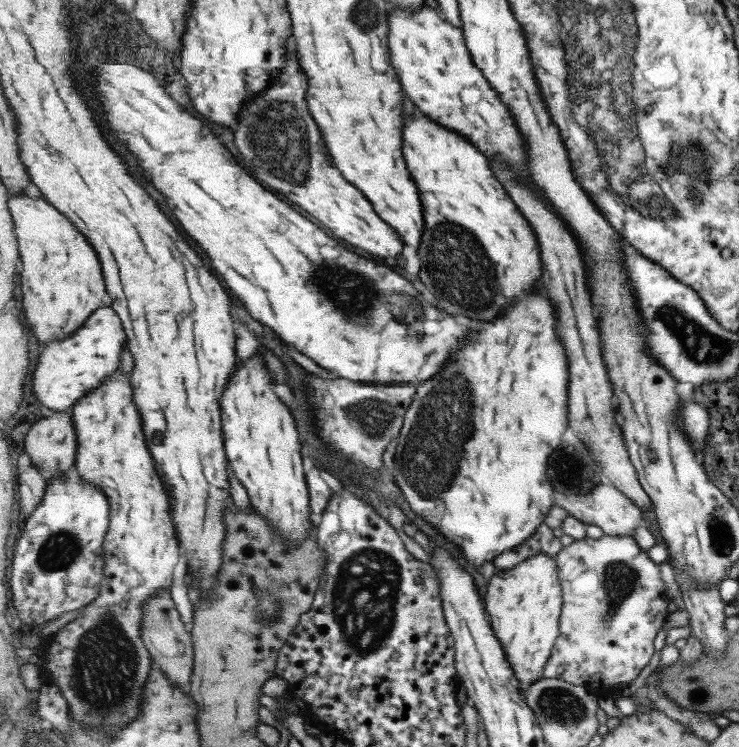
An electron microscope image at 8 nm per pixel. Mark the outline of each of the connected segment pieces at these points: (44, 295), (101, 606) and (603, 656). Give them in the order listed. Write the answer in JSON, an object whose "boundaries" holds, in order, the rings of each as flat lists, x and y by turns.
{"boundaries":[[[36,189,11,196,10,211,22,252,20,302,25,307,27,324,35,330,43,352,49,341,75,334,110,300,104,267,87,235]],[[123,370,113,371,109,381,79,399,71,411,79,439,75,464,77,471,83,481,103,487,111,501,110,530,105,540,107,564,103,588,97,599,85,606,78,618,47,638,43,653,49,663,40,671,46,681,58,686,67,700,68,713,73,713,75,720,81,721,85,727,93,724,117,728,139,714,143,686,154,664,154,657,142,637,143,608,151,597,161,593,160,590,170,590,175,566,181,558,181,541,173,516,171,495,147,445,143,415,136,404,130,377]],[[605,534,600,539,585,537,583,540,571,540,570,545,564,546,555,559,559,565,564,598,561,635,543,676,587,687,599,698,611,698,619,692,621,685,637,679,653,660,655,638,663,621,671,614,669,606,673,598,663,591,667,590,667,586,661,576,661,566,651,560,649,552,637,544,633,535]]]}

